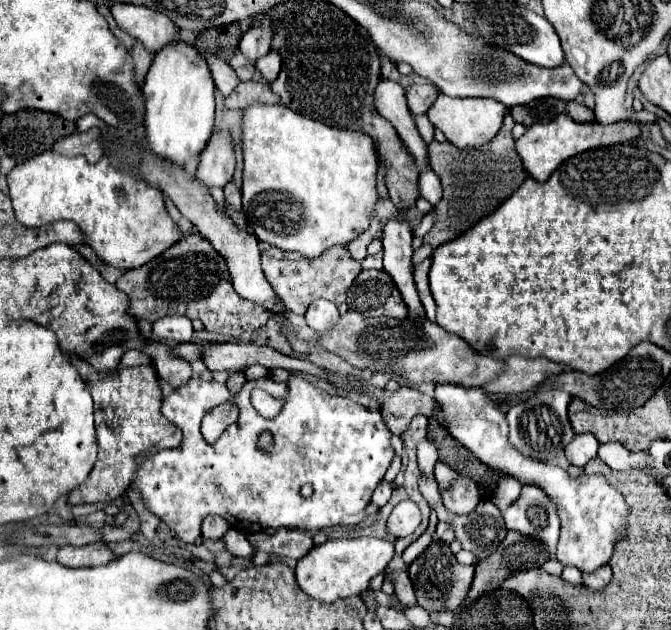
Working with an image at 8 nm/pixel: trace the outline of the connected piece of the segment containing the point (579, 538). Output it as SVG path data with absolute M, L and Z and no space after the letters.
M437 384L435 400L447 412L447 430L455 440L469 448L483 464L515 476L523 484L539 484L559 506L561 536L557 546L557 560L563 566L575 566L581 572L595 572L605 566L613 554L619 534L625 530L627 504L623 496L611 488L603 476L577 476L571 478L563 468L537 462L519 454L507 440L507 422L501 410L487 404L481 388L463 388L461 384Z

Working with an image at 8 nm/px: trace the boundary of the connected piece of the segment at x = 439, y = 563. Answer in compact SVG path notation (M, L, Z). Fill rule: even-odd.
M431 542L431 546L409 566L409 578L413 582L415 598L421 608L425 608L429 614L449 610L455 612L461 602L467 598L467 592L473 582L473 566L463 566L455 560L455 554L449 550L447 544Z

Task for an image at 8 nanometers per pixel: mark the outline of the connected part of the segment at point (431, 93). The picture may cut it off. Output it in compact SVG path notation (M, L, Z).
M415 84L411 88L405 88L405 98L407 98L407 106L411 110L413 116L417 114L425 114L429 110L429 106L435 102L439 90L431 84Z

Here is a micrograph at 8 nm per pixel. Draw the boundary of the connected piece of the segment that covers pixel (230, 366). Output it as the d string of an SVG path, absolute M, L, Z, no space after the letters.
M205 344L201 354L203 364L211 372L227 370L227 372L243 372L247 366L261 364L267 370L283 368L289 372L313 374L319 378L331 378L325 370L313 366L307 360L299 360L293 356L285 356L269 346L255 346L255 344Z

